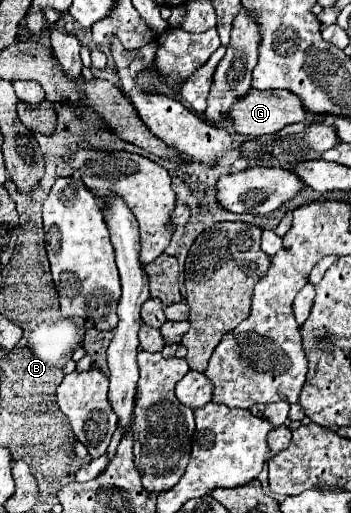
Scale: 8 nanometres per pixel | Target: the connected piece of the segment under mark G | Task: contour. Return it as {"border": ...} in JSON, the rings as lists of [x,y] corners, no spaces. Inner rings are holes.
{"border":[[[249,89],[245,97],[237,99],[229,111],[227,117],[233,121],[233,129],[239,135],[249,135],[249,137],[263,137],[263,135],[273,135],[277,131],[281,131],[283,127],[291,125],[291,123],[301,123],[301,121],[323,121],[325,117],[313,117],[313,115],[305,115],[305,109],[301,105],[301,101],[297,101],[297,97],[293,97],[293,93],[289,91],[257,91],[257,89]]]}

